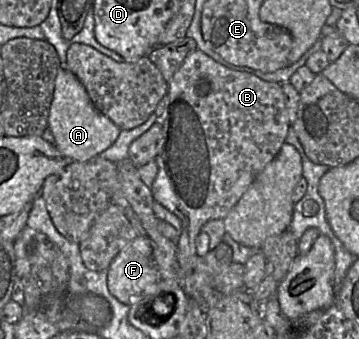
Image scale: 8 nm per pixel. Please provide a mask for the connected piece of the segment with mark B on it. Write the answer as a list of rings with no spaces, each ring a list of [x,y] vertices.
[[[197,48],[168,82],[167,96],[167,108],[158,118],[162,134],[155,157],[158,172],[151,191],[154,200],[175,214],[181,222],[177,260],[186,274],[192,274],[200,258],[195,241],[201,227],[210,220],[227,216],[258,174],[277,156],[291,124],[280,83],[231,70]]]

